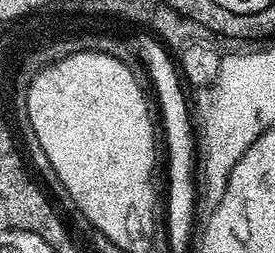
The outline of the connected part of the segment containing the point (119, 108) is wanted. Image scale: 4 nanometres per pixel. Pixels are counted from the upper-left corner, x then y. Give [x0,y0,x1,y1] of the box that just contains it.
[24,51,156,233]

